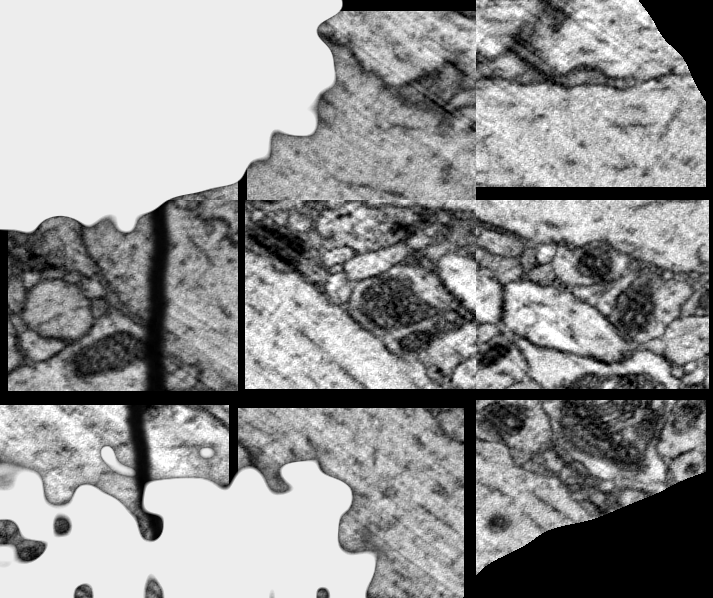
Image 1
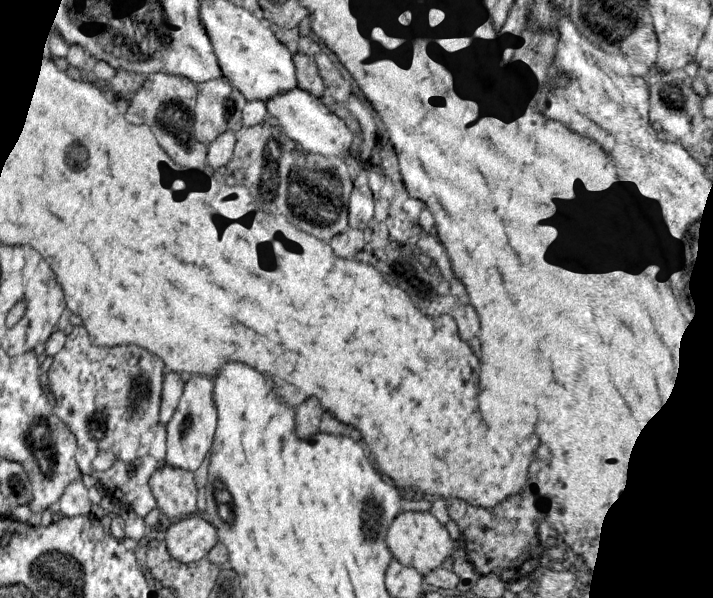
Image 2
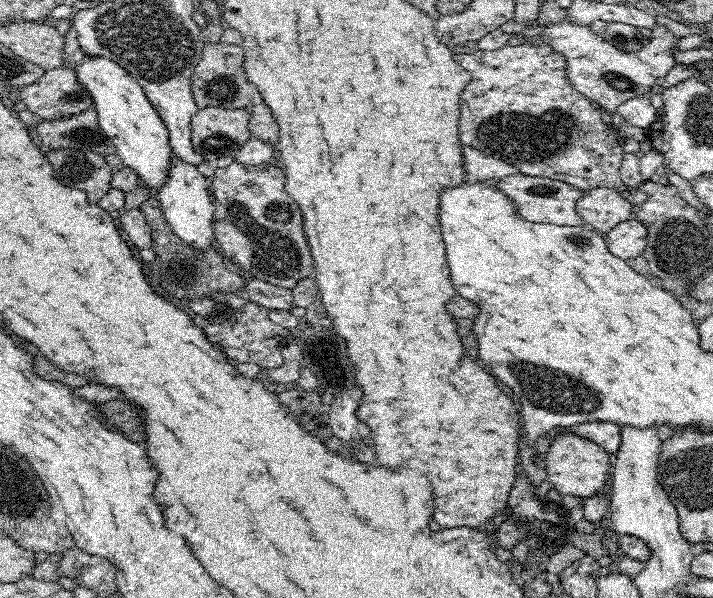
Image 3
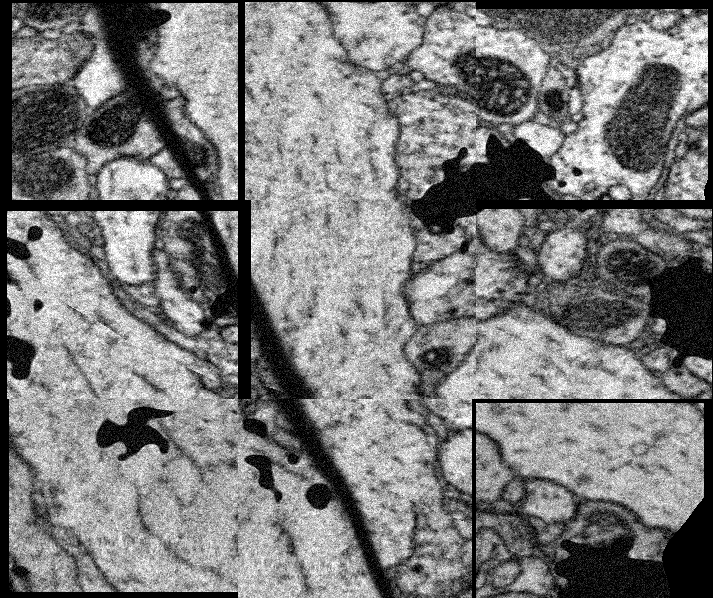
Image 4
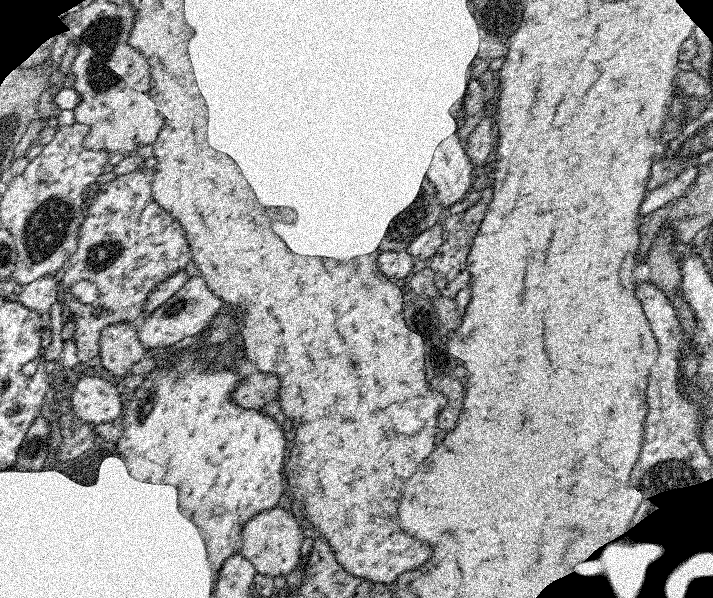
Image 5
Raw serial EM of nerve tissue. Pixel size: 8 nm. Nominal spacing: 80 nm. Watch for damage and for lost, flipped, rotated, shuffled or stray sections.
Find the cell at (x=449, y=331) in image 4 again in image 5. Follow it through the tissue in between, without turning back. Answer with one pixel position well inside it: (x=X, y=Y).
(x=255, y=393)

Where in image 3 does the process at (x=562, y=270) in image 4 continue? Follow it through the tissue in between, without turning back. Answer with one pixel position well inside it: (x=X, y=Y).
(x=627, y=240)

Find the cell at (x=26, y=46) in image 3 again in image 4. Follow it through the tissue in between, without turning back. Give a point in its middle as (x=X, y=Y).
(x=28, y=61)

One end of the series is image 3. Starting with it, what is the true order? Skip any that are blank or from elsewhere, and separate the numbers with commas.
3, 1, 2, 5, 4

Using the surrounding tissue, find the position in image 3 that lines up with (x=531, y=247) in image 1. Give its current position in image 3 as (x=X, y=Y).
(x=118, y=213)

